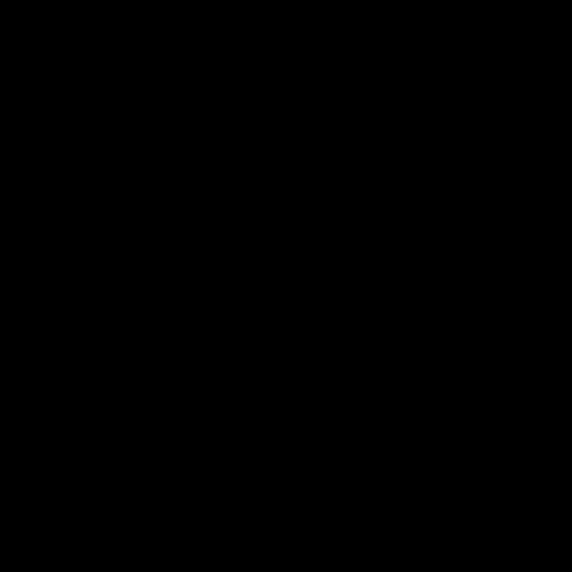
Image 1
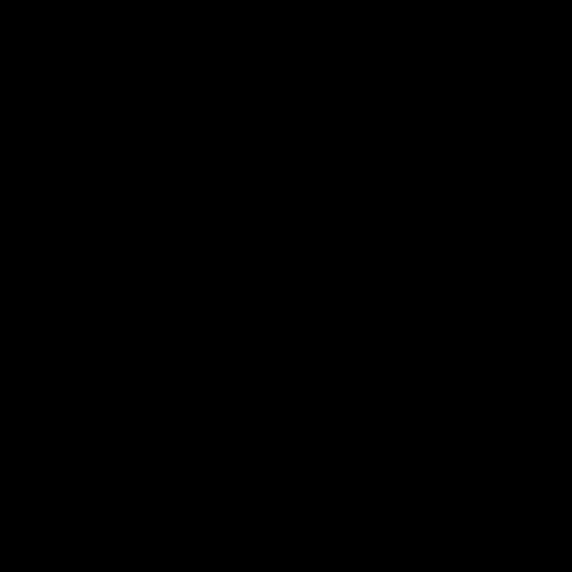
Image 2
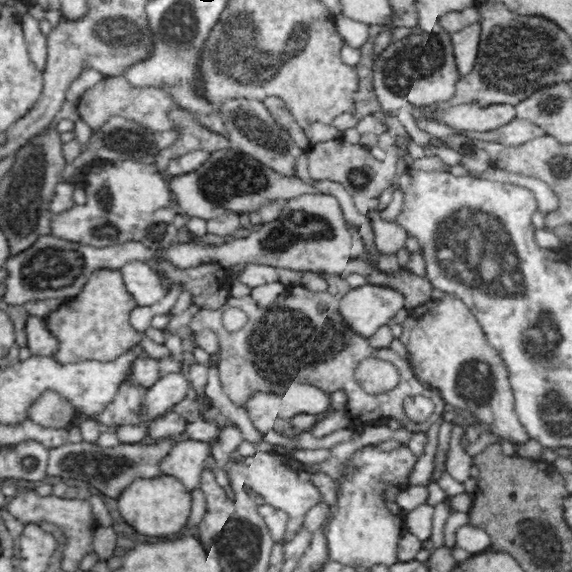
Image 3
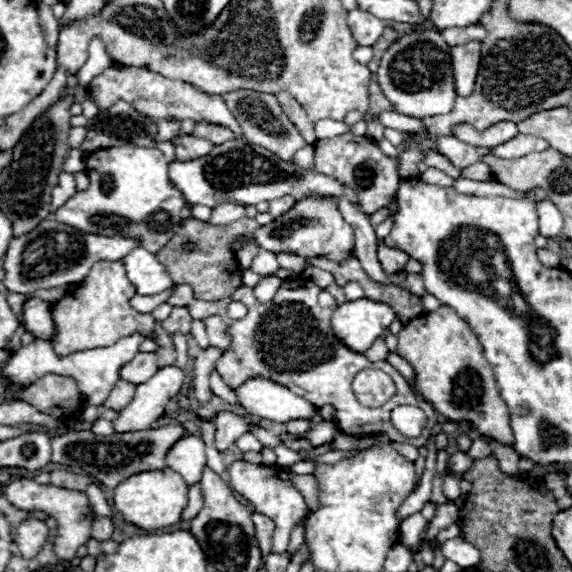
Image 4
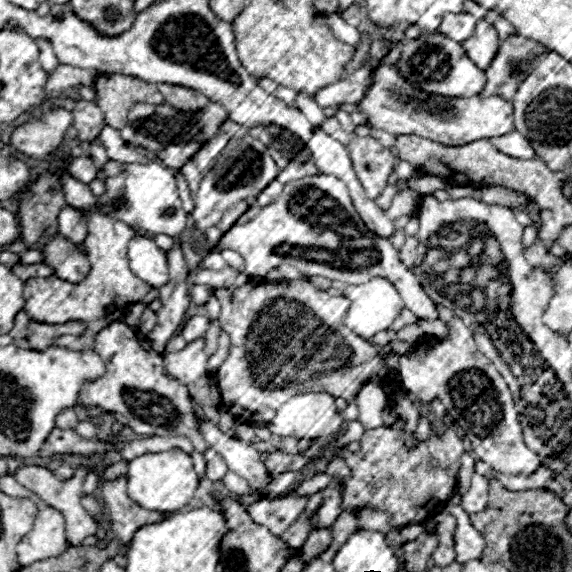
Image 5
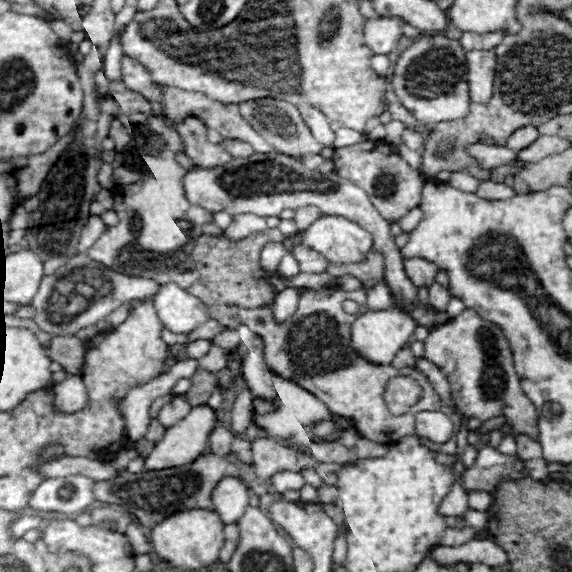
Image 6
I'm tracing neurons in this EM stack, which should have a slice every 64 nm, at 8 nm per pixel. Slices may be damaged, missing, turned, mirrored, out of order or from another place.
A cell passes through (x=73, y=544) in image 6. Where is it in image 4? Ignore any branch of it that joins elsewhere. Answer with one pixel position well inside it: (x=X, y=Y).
(x=75, y=518)

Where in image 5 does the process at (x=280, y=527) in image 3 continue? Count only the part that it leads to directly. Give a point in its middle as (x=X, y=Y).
(x=278, y=516)

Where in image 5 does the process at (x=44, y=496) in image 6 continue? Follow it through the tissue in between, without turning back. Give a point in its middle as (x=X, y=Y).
(x=9, y=408)

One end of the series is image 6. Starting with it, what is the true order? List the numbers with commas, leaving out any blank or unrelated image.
6, 4, 3, 5

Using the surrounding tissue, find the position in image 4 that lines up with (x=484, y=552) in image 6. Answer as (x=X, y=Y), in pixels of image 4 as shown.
(x=453, y=549)

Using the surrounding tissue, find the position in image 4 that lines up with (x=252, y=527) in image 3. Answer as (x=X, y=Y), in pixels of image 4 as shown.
(x=242, y=534)

